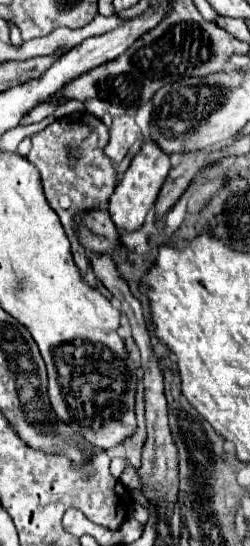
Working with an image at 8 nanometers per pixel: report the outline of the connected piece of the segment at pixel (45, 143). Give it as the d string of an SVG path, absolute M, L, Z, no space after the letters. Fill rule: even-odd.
M73 112L49 124L45 130L31 136L33 148L29 152L29 160L39 168L45 198L51 208L61 218L63 230L71 242L71 254L81 272L89 268L89 250L79 244L79 236L75 236L75 212L87 212L87 208L101 208L113 194L119 176L109 156L105 154L105 144L109 140L109 130L101 124L99 118L87 112ZM67 148L75 148L75 160L67 156Z

